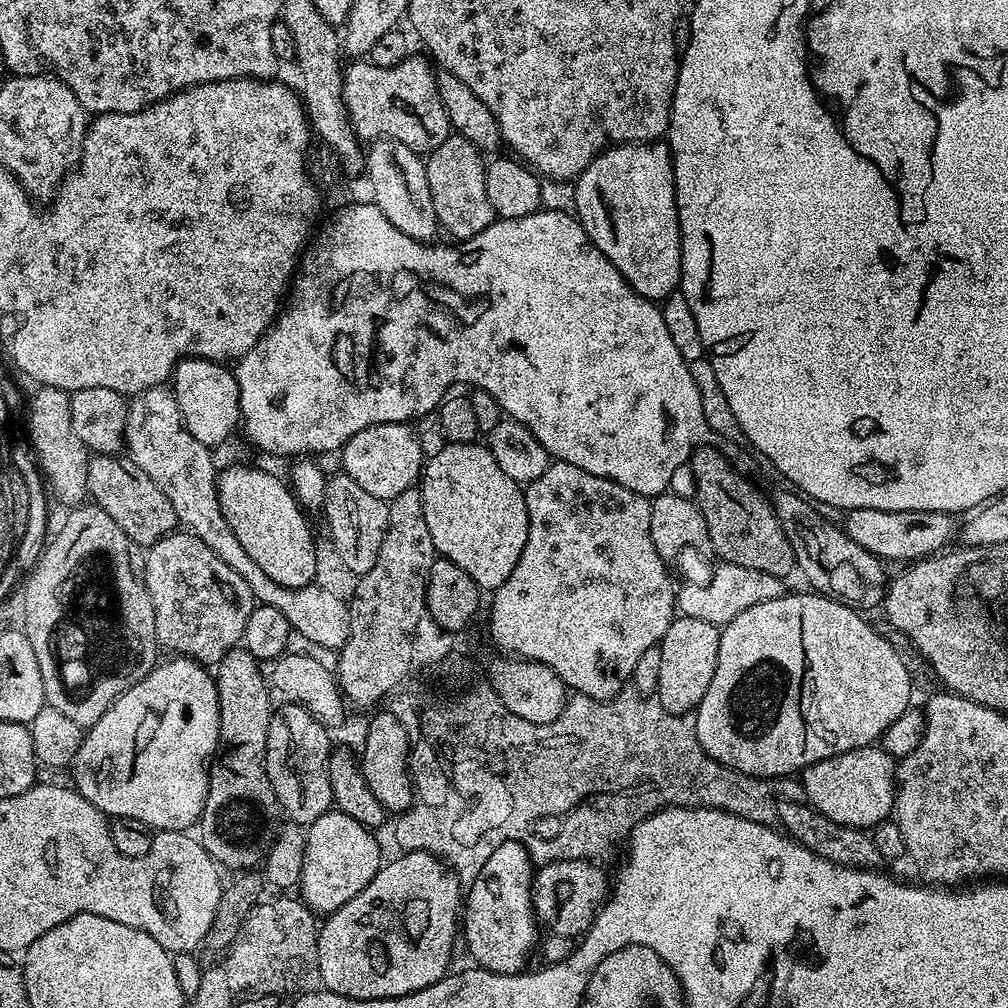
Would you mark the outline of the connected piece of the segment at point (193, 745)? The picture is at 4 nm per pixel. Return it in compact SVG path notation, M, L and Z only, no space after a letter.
M187 656L168 658L168 661L157 663L150 674L146 674L130 690L126 690L102 714L100 719L100 748L96 748L96 760L92 760L92 780L84 780L84 789L92 796L92 805L109 818L138 818L138 822L146 822L153 830L162 832L183 832L191 829L199 821L206 794L208 793L208 770L217 755L220 743L220 706L218 704L218 689L213 673L203 664L188 659Z

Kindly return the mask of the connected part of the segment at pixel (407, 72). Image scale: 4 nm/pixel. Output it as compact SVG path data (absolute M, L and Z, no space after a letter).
M410 54L398 66L374 66L360 58L344 68L344 101L352 128L361 141L397 140L410 150L433 152L450 134L446 106L438 94L433 65Z

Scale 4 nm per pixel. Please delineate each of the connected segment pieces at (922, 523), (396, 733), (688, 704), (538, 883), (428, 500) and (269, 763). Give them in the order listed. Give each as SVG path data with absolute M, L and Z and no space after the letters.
M854 508L847 513L842 527L848 533L849 538L862 546L873 556L879 557L881 561L908 560L904 562L915 562L929 556L943 553L949 547L952 539L958 536L958 520L955 515L946 512L923 512L922 510L898 510L887 512L886 510L870 510L869 508Z
M377 711L368 724L368 733L364 736L364 753L359 753L360 772L374 798L382 802L385 813L403 814L412 806L412 773L408 771L408 731L397 718L395 711Z
M677 615L666 634L660 639L662 663L658 674L658 686L655 699L670 714L682 716L695 713L702 702L706 689L710 687L710 678L714 678L714 666L718 662L718 642L720 628L701 619Z
M591 859L541 864L532 878L532 911L553 936L583 937L610 895L610 876Z
M480 442L471 444L450 444L445 443L444 448L440 448L436 453L427 457L422 479L418 484L418 491L422 498L422 510L426 514L426 530L430 530L430 538L434 542L437 553L443 559L454 562L454 566L462 566L462 570L466 570L466 574L470 574L470 578L474 578L474 582L481 590L495 590L498 586L502 586L502 582L506 582L506 578L510 578L514 566L518 566L518 558L522 558L522 550L526 546L526 534L528 533L528 515L526 514L526 502L524 501L524 488L517 484L514 479L510 478L498 466L495 461L494 454L491 450Z
M284 702L272 713L264 769L270 778L270 786L274 786L280 811L291 823L307 826L322 818L322 814L333 811L328 757L334 751L334 743L328 736L331 736L329 729L300 704Z

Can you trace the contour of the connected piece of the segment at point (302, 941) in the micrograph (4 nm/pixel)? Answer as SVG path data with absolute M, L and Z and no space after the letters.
M294 898L262 900L247 914L235 942L225 955L223 979L233 993L281 995L282 990L291 988L296 994L307 989L311 985L309 979L319 973L318 920L301 899Z

